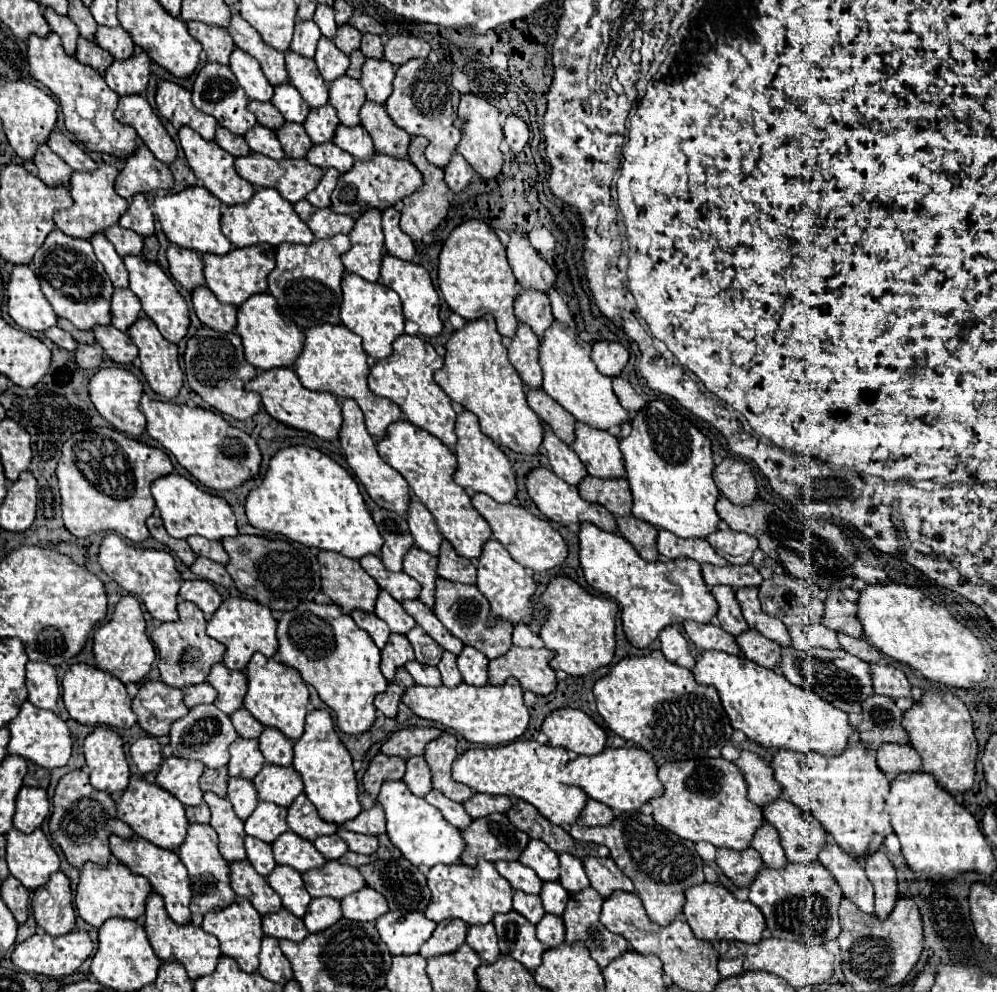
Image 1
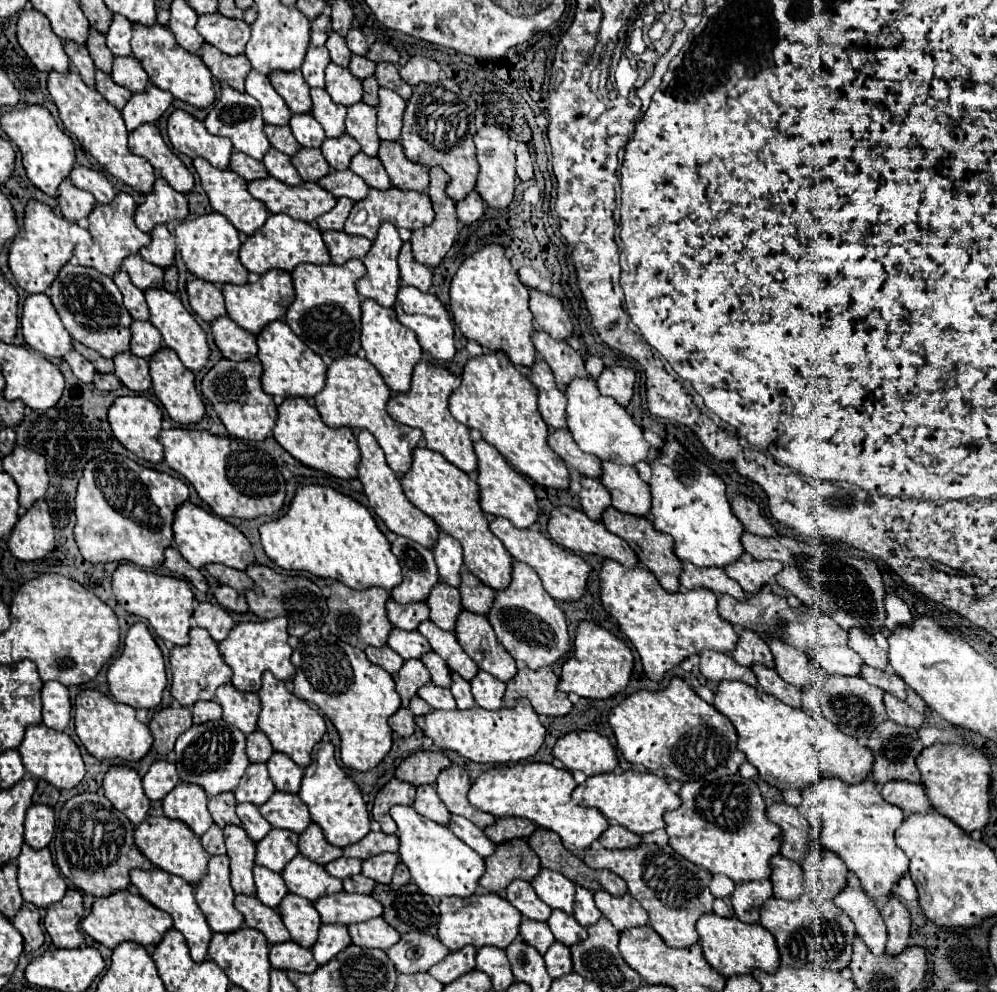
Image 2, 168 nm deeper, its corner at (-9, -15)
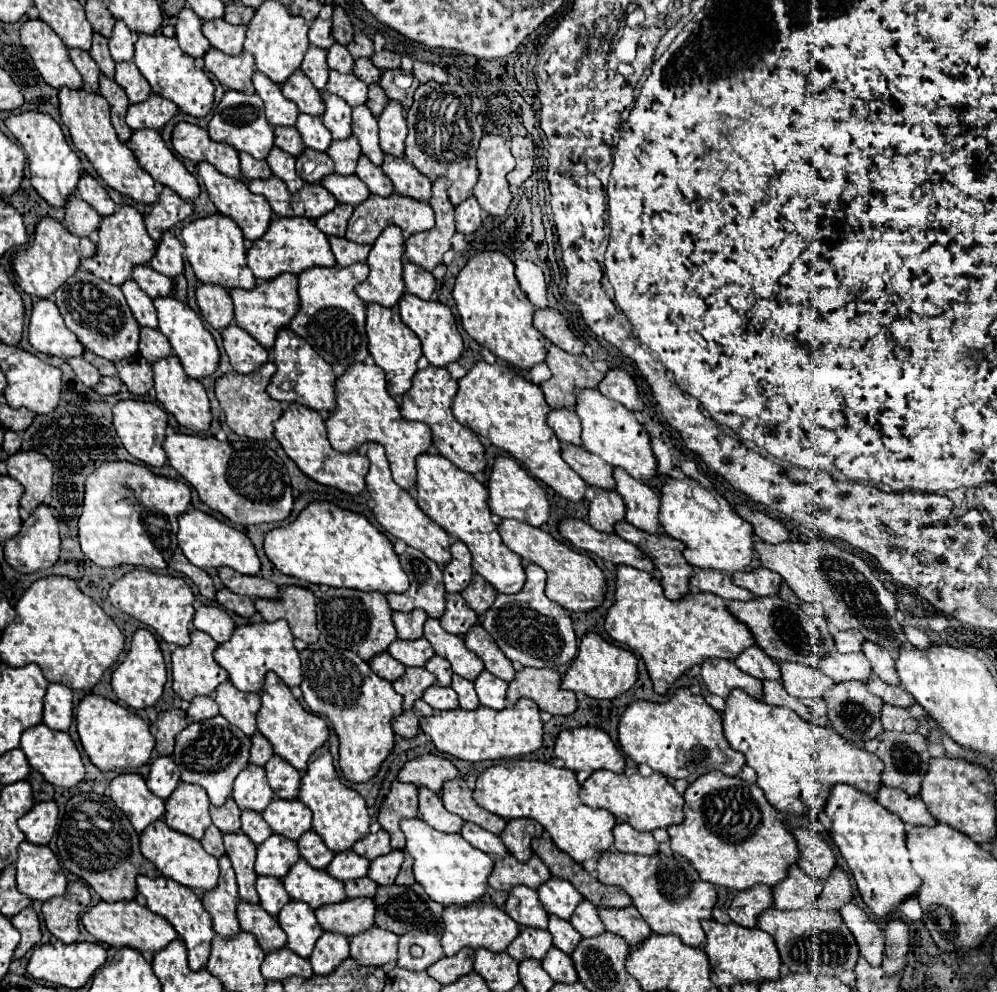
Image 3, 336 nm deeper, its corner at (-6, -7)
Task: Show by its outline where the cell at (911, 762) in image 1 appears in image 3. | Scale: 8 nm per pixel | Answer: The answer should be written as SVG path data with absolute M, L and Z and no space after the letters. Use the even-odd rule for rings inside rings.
M880 786L876 800L888 808L890 812L898 814L904 822L912 824L912 826L932 826L936 824L934 816L928 812L928 808L924 806L924 800L920 796L910 796L908 792L900 790L900 788L890 788L890 786Z

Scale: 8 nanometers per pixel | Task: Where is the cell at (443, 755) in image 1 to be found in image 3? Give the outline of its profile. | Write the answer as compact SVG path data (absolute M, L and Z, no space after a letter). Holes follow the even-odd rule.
M452 778L446 780L442 786L442 802L444 808L458 814L462 820L466 822L474 822L478 826L482 826L488 832L500 834L506 820L480 808L474 800L472 800L472 790L466 786L464 778Z

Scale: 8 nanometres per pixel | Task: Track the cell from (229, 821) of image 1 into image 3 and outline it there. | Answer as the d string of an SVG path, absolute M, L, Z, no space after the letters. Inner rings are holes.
M226 832L226 834L222 834L222 838L224 838L226 854L232 860L232 868L236 870L240 900L258 902L258 894L254 888L254 882L256 882L256 870L254 870L256 844L244 832L234 832L234 834Z

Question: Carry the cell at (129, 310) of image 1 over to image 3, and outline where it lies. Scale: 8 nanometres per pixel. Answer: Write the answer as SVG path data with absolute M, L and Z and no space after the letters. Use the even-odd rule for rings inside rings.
M142 326L140 328L140 354L152 364L164 356L170 356L172 346L168 344L168 338L160 334L160 330Z

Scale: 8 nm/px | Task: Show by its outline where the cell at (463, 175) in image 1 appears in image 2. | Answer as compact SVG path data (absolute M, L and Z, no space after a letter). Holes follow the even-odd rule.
M471 192L465 200L457 202L457 218L463 224L473 224L477 222L485 212L485 202L477 192Z

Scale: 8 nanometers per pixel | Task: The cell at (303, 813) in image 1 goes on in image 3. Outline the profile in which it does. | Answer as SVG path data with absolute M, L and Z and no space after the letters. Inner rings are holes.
M308 830L300 836L298 840L298 848L300 848L300 856L306 858L306 862L314 868L320 868L324 870L330 860L332 860L332 850L328 850L328 846L324 844L324 840L314 832L314 830Z

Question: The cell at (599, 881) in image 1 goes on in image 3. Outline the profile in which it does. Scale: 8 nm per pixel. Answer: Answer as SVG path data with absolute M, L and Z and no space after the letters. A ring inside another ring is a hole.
M630 904L626 908L600 906L598 914L600 914L606 930L622 936L630 946L640 944L644 938L648 938L652 934L652 930L648 928L646 920L640 916L640 912L634 904Z

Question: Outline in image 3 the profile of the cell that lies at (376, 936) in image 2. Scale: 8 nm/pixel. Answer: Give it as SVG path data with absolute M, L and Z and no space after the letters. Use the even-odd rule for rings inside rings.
M374 924L366 932L350 938L350 956L366 966L384 966L396 960L396 944L398 936L394 932L386 932Z

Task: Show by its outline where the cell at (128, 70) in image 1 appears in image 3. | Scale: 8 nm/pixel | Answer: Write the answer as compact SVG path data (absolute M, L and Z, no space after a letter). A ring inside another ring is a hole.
M150 94L148 100L140 104L130 104L128 114L126 114L126 124L136 130L136 128L154 128L160 130L176 112L176 104L160 94Z

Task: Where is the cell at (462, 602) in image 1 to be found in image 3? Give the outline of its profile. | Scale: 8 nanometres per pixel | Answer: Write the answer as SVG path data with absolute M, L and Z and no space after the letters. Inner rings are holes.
M480 622L474 624L474 628L464 634L464 642L474 654L480 656L480 660L484 662L484 668L490 674L494 674L506 682L512 680L512 676L516 672L512 662L504 656L504 652L496 644L496 640L492 640L492 636L488 636L488 632L484 632L484 626Z

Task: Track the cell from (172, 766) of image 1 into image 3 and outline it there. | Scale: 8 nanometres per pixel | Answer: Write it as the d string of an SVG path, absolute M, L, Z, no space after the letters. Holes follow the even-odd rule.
M180 782L178 788L172 792L172 796L166 800L164 820L170 828L200 840L204 830L212 824L208 806L210 800L204 788L196 784Z

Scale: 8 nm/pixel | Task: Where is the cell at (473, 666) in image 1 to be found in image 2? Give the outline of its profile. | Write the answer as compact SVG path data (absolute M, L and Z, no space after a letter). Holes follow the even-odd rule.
M479 672L473 680L473 696L475 702L485 708L485 710L499 710L503 708L503 692L505 692L505 684L497 678L493 678L487 672Z

